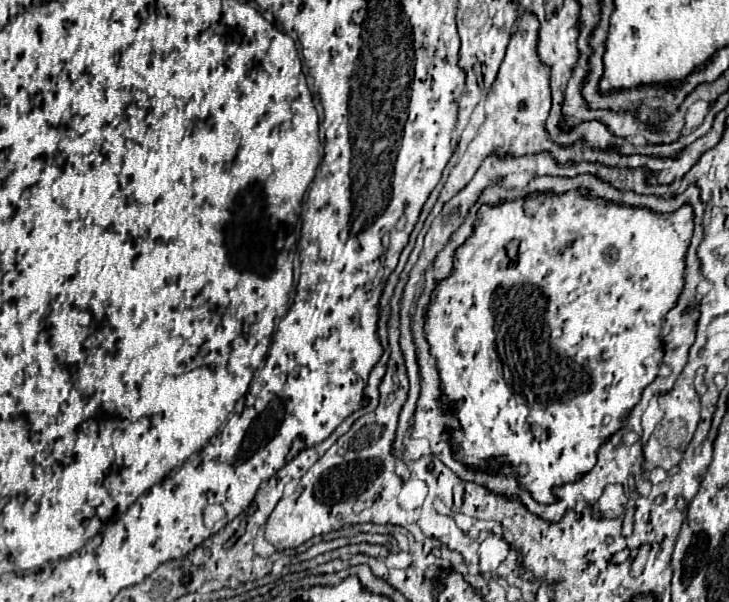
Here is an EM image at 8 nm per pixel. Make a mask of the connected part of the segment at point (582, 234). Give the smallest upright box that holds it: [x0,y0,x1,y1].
[425,190,693,504]

